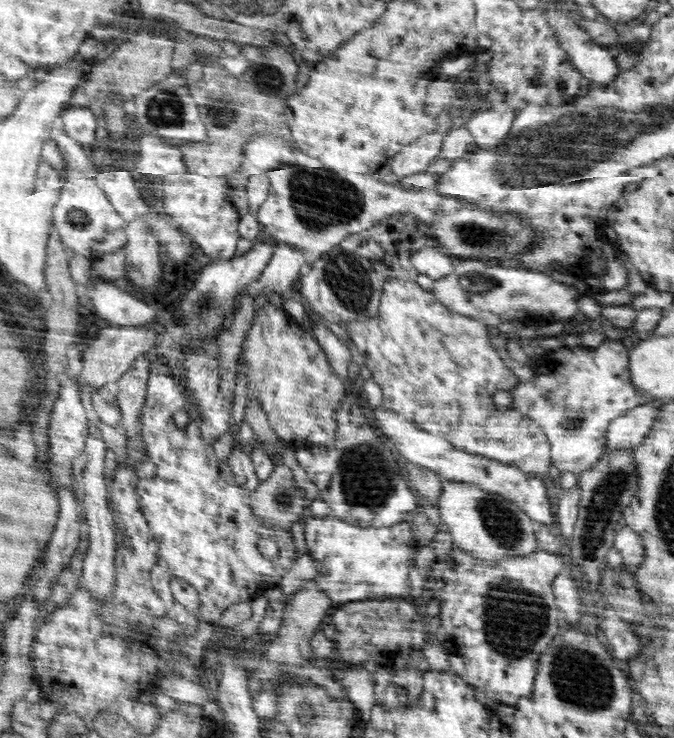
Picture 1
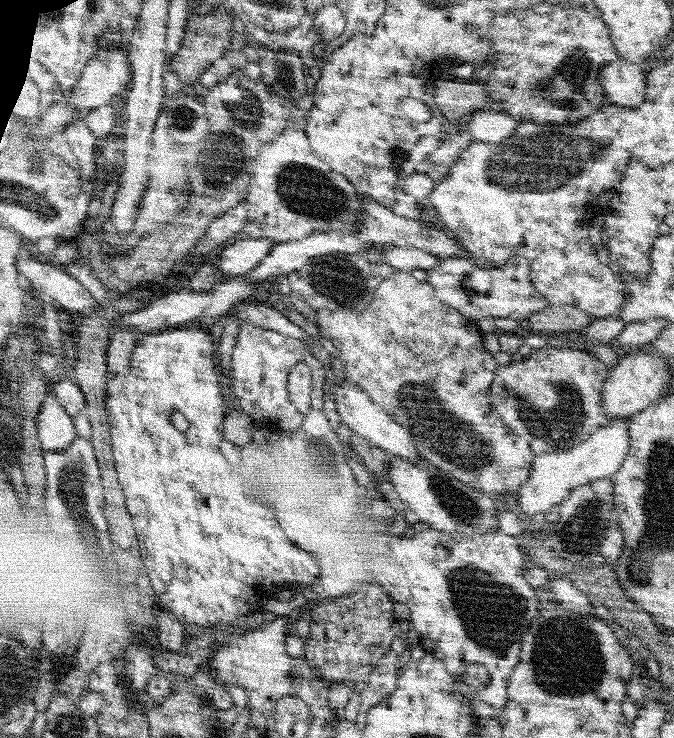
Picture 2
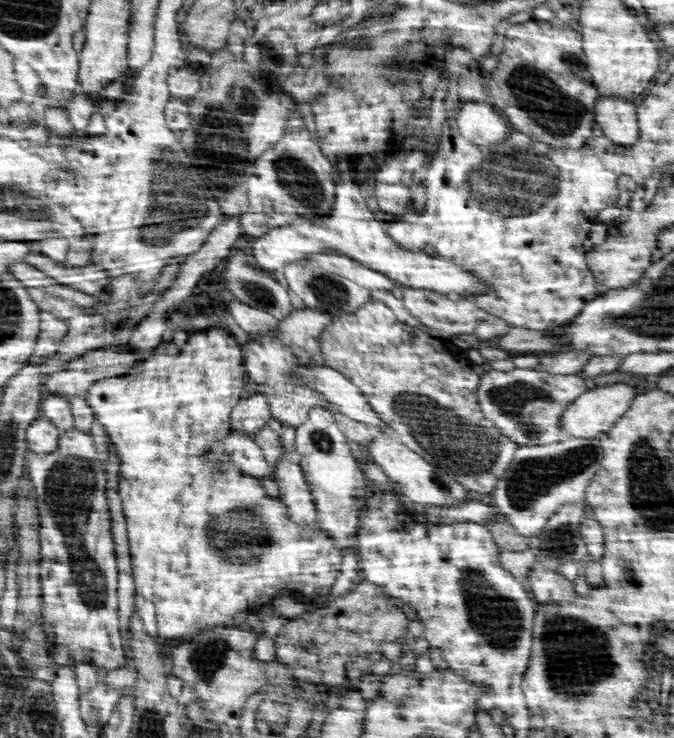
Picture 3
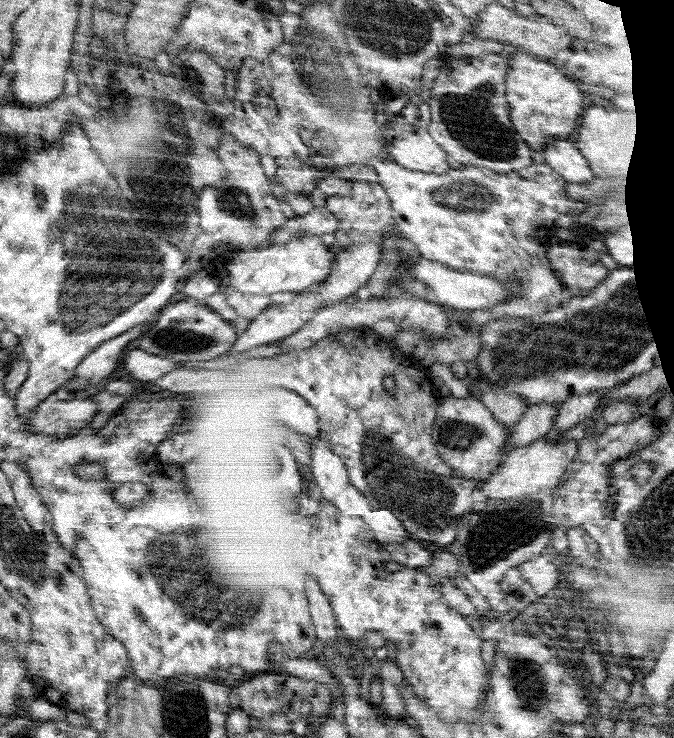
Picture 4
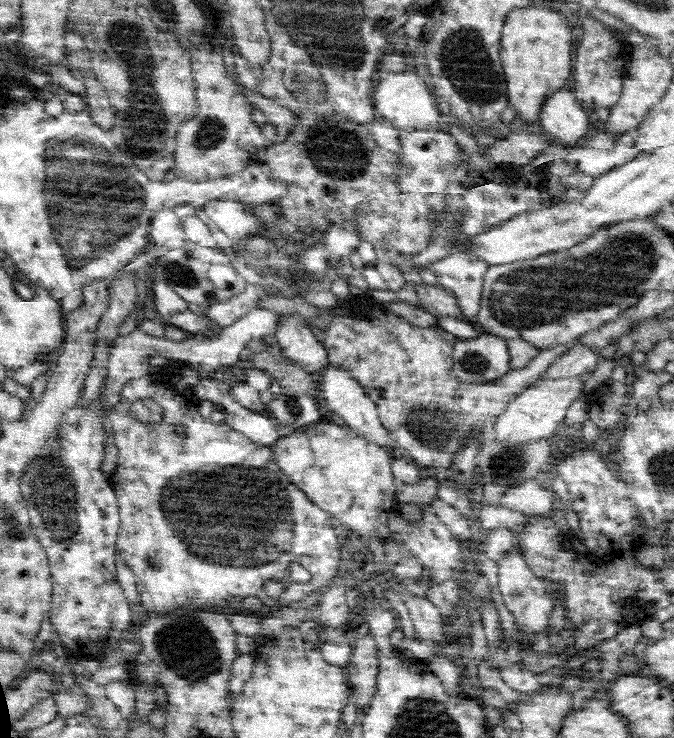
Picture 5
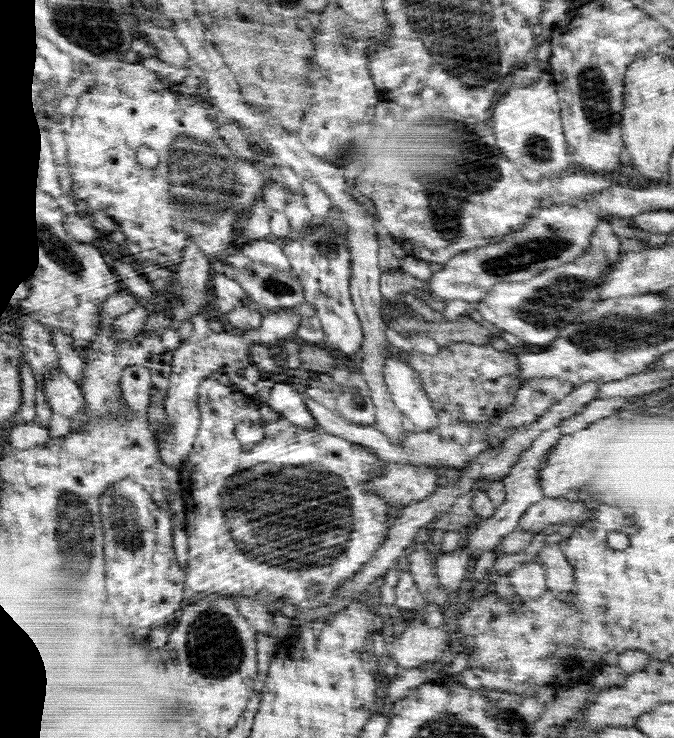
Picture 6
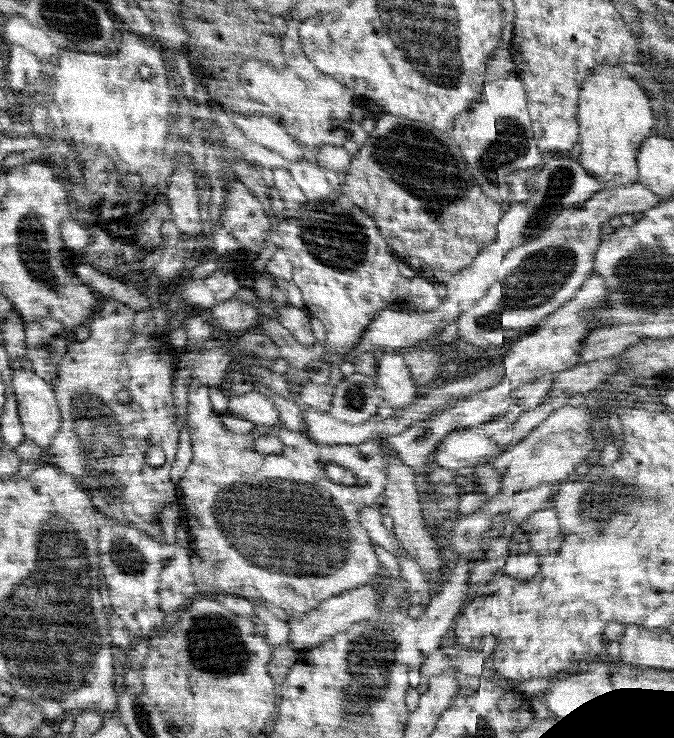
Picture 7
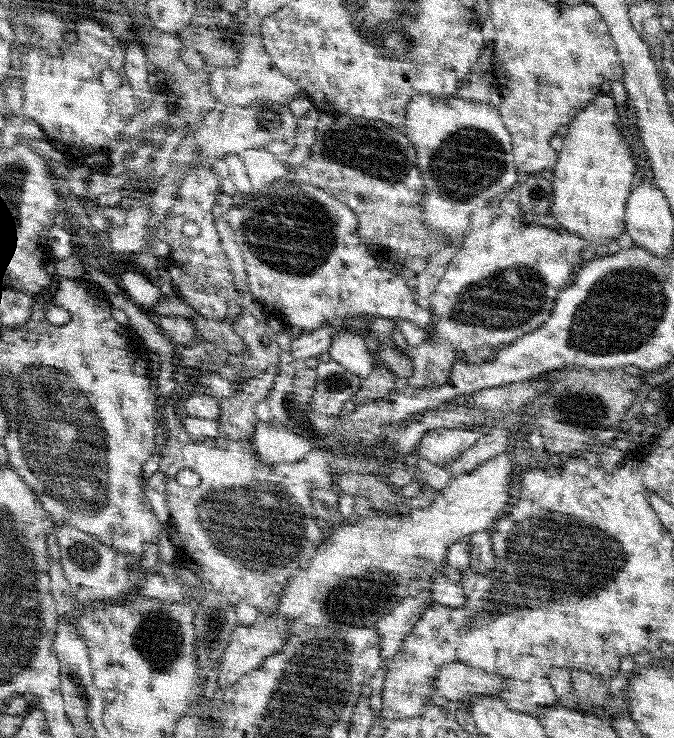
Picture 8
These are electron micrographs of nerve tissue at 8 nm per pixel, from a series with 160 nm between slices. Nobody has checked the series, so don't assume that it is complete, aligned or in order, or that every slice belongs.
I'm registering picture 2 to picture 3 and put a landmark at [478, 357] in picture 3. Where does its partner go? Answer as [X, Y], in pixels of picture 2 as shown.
[492, 338]

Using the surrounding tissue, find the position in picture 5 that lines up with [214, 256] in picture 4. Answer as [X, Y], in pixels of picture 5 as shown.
[191, 201]

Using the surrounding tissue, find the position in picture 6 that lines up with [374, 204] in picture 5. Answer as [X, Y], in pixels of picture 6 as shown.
[446, 219]

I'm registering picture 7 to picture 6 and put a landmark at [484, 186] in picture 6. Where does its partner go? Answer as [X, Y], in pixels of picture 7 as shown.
[469, 200]

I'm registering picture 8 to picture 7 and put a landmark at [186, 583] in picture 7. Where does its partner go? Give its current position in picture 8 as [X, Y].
[143, 579]

